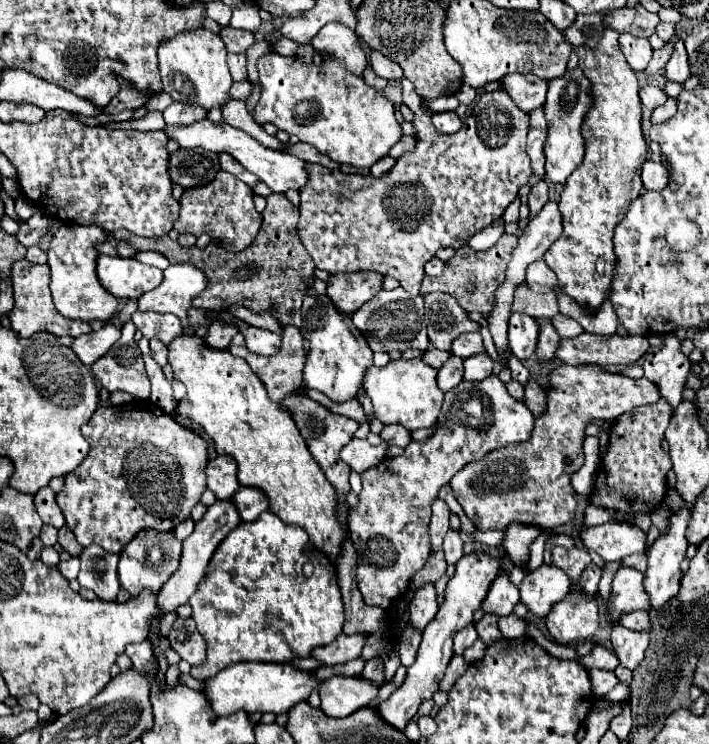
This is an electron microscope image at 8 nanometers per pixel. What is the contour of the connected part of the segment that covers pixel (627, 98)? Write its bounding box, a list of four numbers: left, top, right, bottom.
[545,29,647,311]

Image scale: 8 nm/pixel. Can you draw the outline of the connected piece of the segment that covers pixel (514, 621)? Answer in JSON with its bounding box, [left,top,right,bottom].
[498,614,526,639]

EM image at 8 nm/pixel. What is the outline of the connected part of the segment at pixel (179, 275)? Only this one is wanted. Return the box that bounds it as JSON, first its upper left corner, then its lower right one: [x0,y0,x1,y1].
[137,263,207,329]

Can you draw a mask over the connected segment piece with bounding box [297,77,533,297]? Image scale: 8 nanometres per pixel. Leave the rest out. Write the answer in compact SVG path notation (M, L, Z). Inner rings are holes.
M407 77L401 79L401 87L403 87L403 103L413 111L413 129L415 129L415 149L409 151L409 153L403 153L397 163L393 165L391 171L387 171L385 175L381 177L373 177L373 175L357 175L357 173L341 173L341 171L331 171L323 165L315 165L315 163L305 163L305 171L309 175L307 183L299 189L299 197L301 197L301 205L299 205L299 211L301 211L301 219L299 219L299 235L303 239L303 245L307 247L309 255L313 257L315 265L327 273L349 273L349 271L375 271L379 275L389 275L393 279L399 281L399 285L409 293L409 295L419 295L419 287L421 287L421 281L423 281L423 265L435 257L437 249L441 247L453 247L453 249L459 249L467 243L467 239L479 231L483 231L485 227L489 227L493 221L501 219L505 207L517 197L517 191L519 187L527 185L531 175L533 175L533 169L531 169L531 163L529 163L529 157L527 157L527 151L525 151L525 139L527 139L527 131L529 131L529 115L519 111L515 107L515 103L511 103L511 99L507 99L507 95L503 95L503 89L497 89L493 93L485 93L479 97L479 101L475 103L471 115L463 121L463 127L453 133L453 135L443 135L443 133L437 133L433 123L431 123L431 115L427 111L423 111L421 107L421 97L415 93L413 89L413 83L407 81Z

